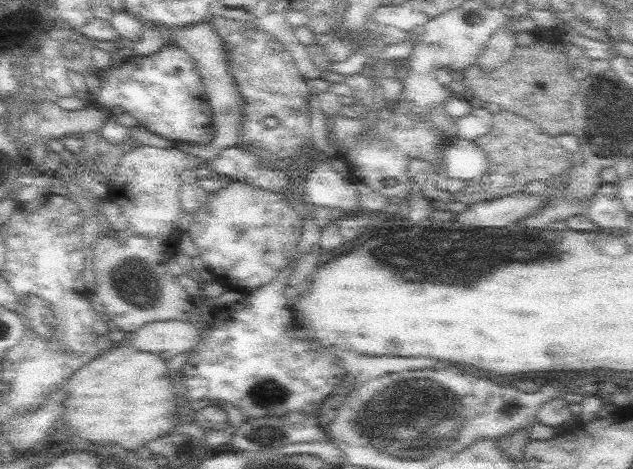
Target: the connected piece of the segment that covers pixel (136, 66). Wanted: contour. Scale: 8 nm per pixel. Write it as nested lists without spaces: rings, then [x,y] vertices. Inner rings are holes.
[[[167,44],[147,56],[124,59],[119,67],[105,69],[95,103],[129,113],[147,130],[169,141],[207,145],[215,135],[212,117],[204,112],[206,89],[195,60],[185,49]]]

